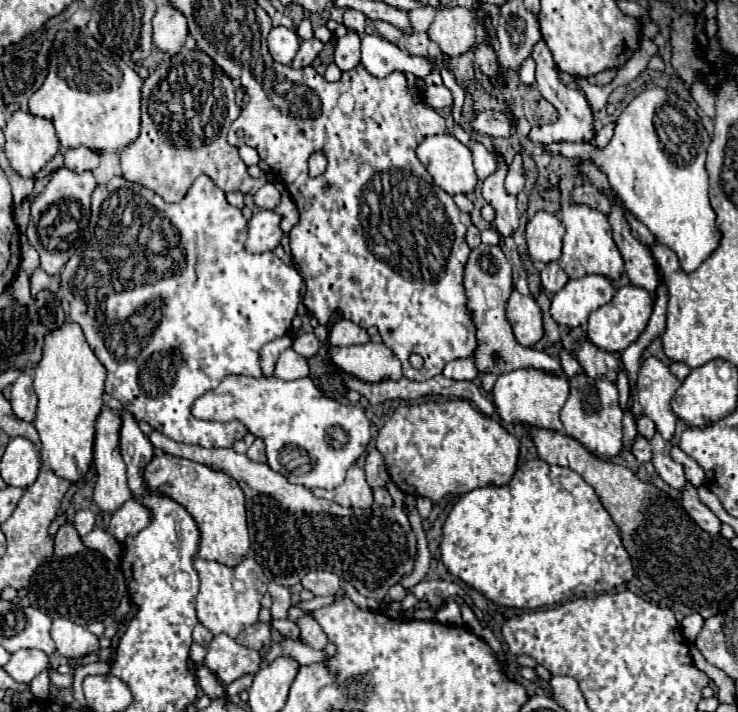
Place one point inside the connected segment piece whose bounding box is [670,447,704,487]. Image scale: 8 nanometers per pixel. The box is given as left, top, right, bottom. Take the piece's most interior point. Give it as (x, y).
(694, 473)

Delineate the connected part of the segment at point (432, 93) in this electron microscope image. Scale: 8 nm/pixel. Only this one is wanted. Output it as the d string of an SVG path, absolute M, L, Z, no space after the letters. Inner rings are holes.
M431 85L426 89L425 102L434 109L448 107L452 105L452 93L444 85Z

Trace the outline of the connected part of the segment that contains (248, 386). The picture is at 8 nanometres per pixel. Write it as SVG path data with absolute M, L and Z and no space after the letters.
M228 375L220 381L220 385L212 391L206 391L196 399L192 405L192 415L196 419L204 421L242 421L248 431L256 437L260 437L266 443L266 463L276 473L284 475L290 483L304 485L308 489L332 489L338 487L344 481L346 469L366 451L370 443L370 421L364 415L364 411L356 405L342 405L330 397L326 397L322 391L318 391L310 377L294 379L294 381L282 381L276 377L248 377L248 375Z

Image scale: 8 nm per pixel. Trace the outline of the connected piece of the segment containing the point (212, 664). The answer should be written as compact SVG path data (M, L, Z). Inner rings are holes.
M216 635L208 645L204 663L222 683L228 685L234 679L260 669L260 651L238 645L228 635Z

